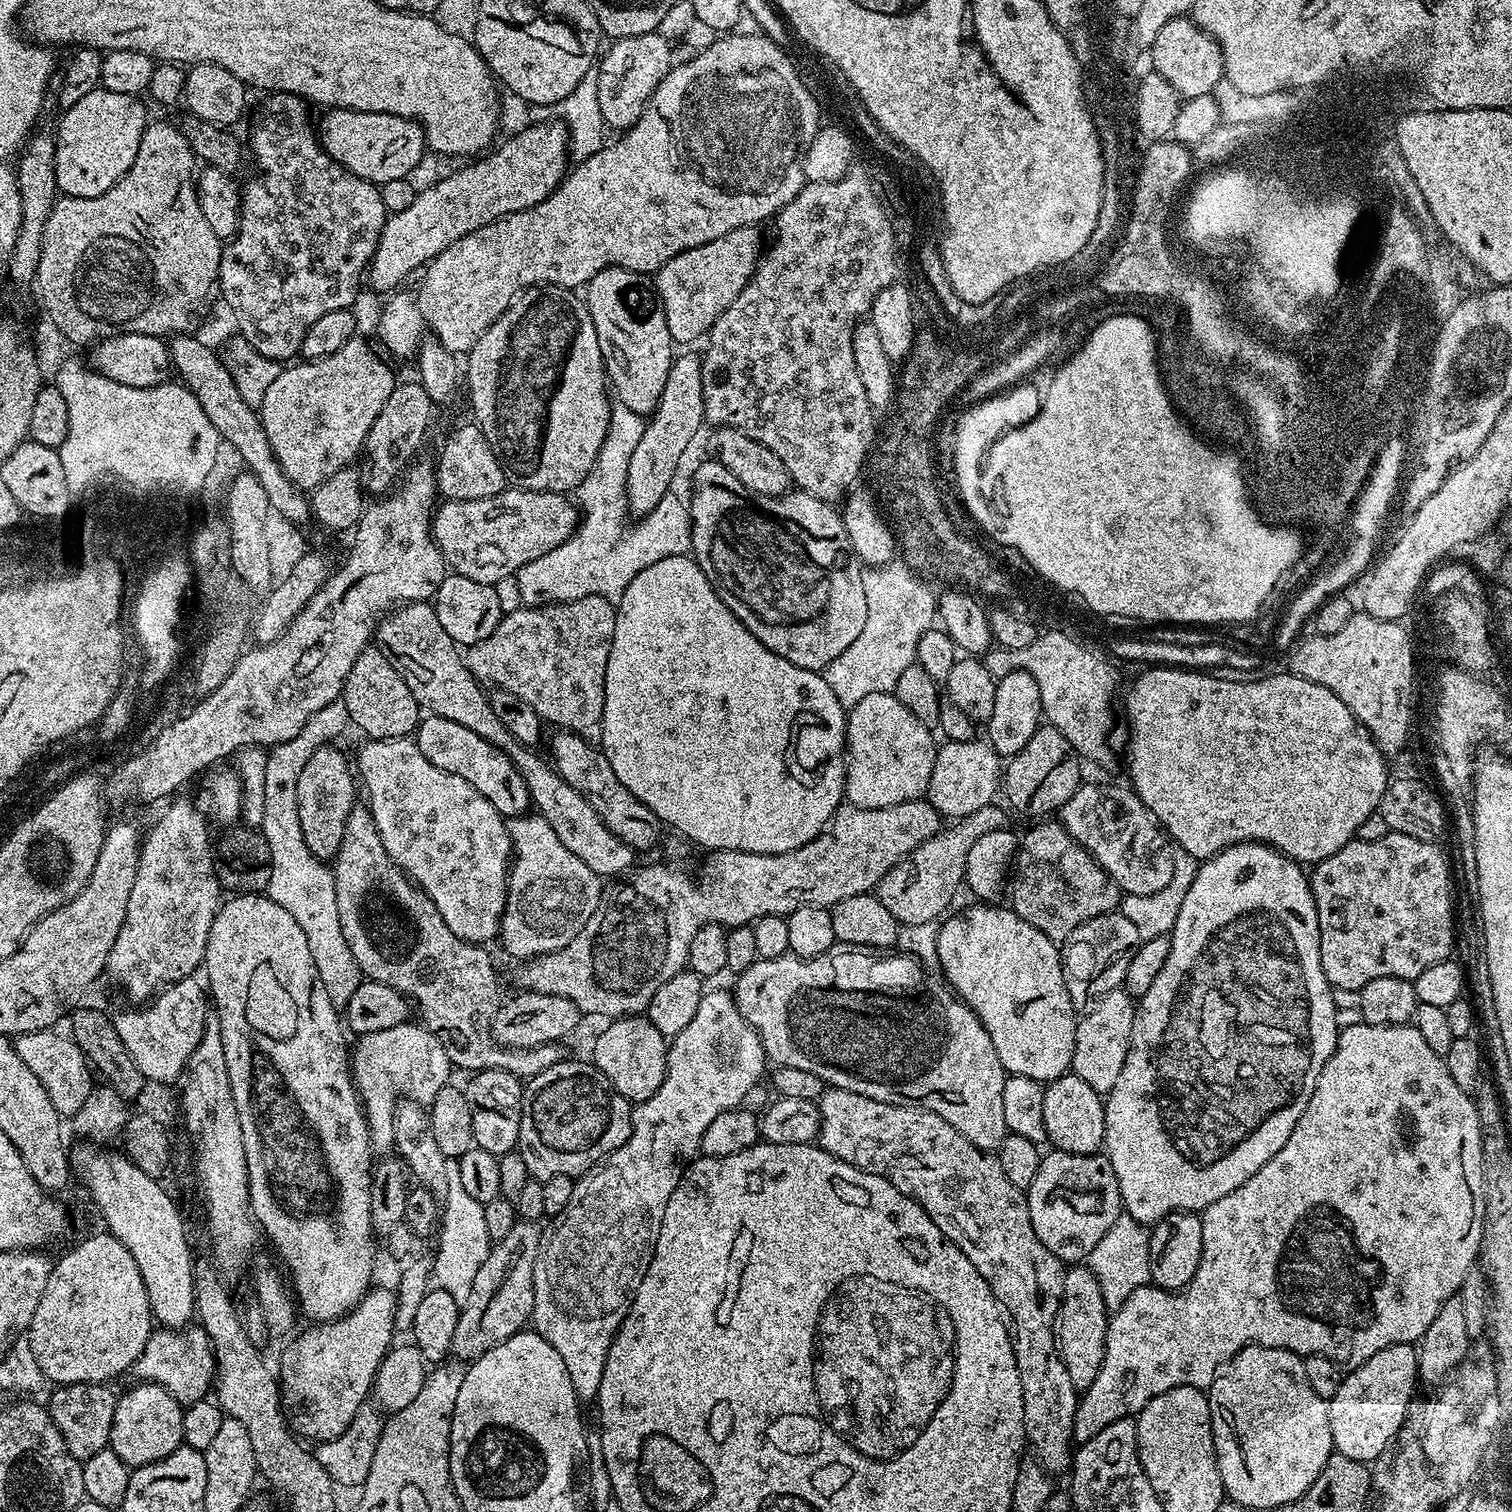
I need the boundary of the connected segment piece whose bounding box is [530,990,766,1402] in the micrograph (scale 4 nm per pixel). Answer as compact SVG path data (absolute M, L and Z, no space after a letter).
M705 991L702 1002L698 1002L698 1011L695 1012L694 1018L686 1026L686 1030L682 1030L682 1034L671 1037L666 1078L662 1078L662 1086L658 1086L658 1090L654 1090L654 1094L650 1094L650 1098L646 1098L646 1102L635 1105L632 1113L630 1138L626 1138L626 1142L621 1148L614 1150L609 1156L605 1156L601 1163L579 1177L574 1183L574 1194L570 1194L570 1203L566 1205L566 1210L562 1210L562 1214L551 1217L547 1221L548 1225L546 1223L543 1225L538 1254L532 1271L531 1327L539 1336L546 1338L546 1342L550 1342L550 1346L554 1346L554 1350L558 1350L558 1355L562 1357L562 1363L566 1365L566 1374L570 1374L570 1386L574 1386L574 1394L577 1400L581 1402L595 1401L599 1397L600 1387L602 1386L602 1370L606 1366L606 1358L612 1345L612 1339L616 1336L621 1322L626 1318L628 1307L631 1306L634 1294L644 1277L644 1269L650 1256L650 1249L655 1244L656 1235L662 1226L662 1214L666 1214L666 1202L670 1202L670 1194L674 1194L678 1182L684 1177L684 1169L688 1167L693 1157L700 1152L702 1134L706 1134L706 1126L710 1126L710 1122L714 1122L714 1118L718 1118L718 1114L731 1112L743 1105L740 1103L747 1098L748 1091L763 1076L765 1079L764 1064L766 1065L766 1057L760 1035L748 1025L746 1018L742 1018L742 1014L736 1005L735 995L731 991Z

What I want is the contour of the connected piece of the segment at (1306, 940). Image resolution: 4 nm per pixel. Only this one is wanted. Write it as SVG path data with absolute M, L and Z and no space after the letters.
M1245 840L1242 844L1235 844L1229 848L1223 848L1217 856L1211 856L1209 860L1203 861L1196 869L1194 882L1190 882L1190 890L1186 890L1186 898L1182 898L1182 906L1178 906L1178 918L1174 922L1170 933L1170 954L1166 954L1166 962L1162 962L1162 970L1158 970L1158 978L1154 978L1154 983L1150 985L1150 990L1139 997L1136 1006L1136 1017L1132 1023L1132 1033L1130 1034L1130 1046L1126 1054L1126 1062L1122 1066L1122 1074L1118 1074L1118 1082L1114 1082L1111 1092L1107 1093L1104 1100L1104 1146L1109 1162L1114 1166L1114 1174L1118 1178L1118 1190L1122 1201L1122 1208L1125 1213L1133 1216L1138 1223L1145 1226L1156 1224L1163 1216L1171 1212L1195 1212L1203 1213L1204 1209L1209 1208L1218 1198L1226 1198L1230 1190L1238 1190L1246 1178L1254 1178L1258 1170L1282 1146L1286 1146L1286 1138L1290 1138L1290 1130L1298 1126L1298 1118L1302 1118L1302 1110L1306 1110L1306 1102L1310 1102L1310 1094L1314 1094L1314 1086L1318 1082L1318 1074L1322 1074L1322 1066L1330 1058L1330 1054L1336 1049L1336 1037L1338 1029L1336 1027L1336 1006L1332 997L1332 985L1328 983L1326 974L1322 970L1322 958L1320 957L1320 931L1318 930L1318 910L1312 897L1312 886L1310 876L1307 871L1297 861L1284 856L1277 848L1271 848L1269 844L1258 844L1255 840Z

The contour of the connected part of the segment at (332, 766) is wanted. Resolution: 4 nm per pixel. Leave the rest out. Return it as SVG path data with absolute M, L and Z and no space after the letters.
M323 744L318 750L314 750L314 754L310 754L310 762L306 762L306 767L298 778L298 822L302 822L302 834L310 854L314 854L319 860L335 861L346 822L357 803L356 788L358 792L353 765L349 757L347 760L336 746Z

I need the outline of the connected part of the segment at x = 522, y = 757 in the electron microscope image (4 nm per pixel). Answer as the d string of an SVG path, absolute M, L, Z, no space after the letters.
M413 601L399 605L376 625L374 640L382 654L386 654L390 666L394 666L398 674L402 674L402 682L410 686L410 694L414 694L414 700L423 711L466 726L468 730L486 738L510 757L530 790L532 804L537 813L550 822L550 828L566 850L581 858L582 862L601 878L623 875L624 870L629 871L635 865L635 849L626 846L605 826L590 806L590 802L562 779L545 757L543 759L529 745L518 742L510 734L510 730L503 726L502 720L494 714L488 702L485 689L470 674L459 645L456 645L450 634L443 629L431 603Z

